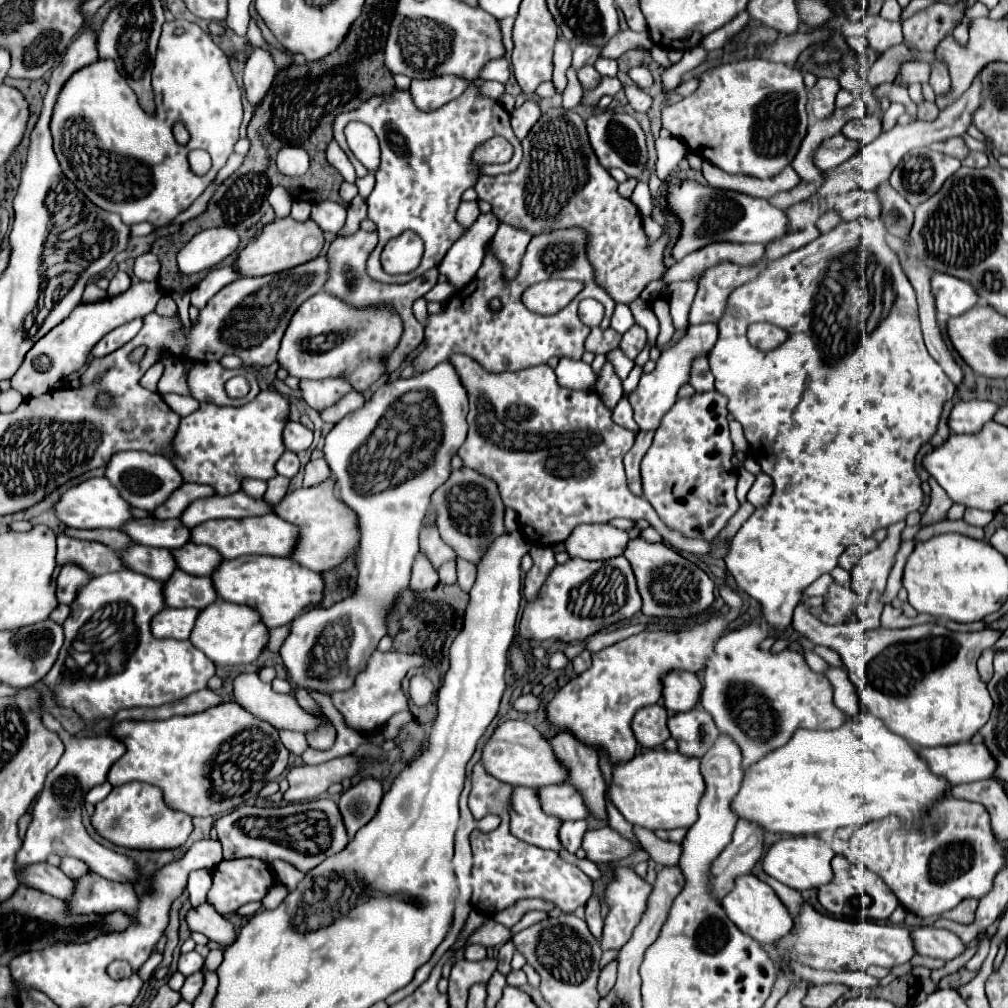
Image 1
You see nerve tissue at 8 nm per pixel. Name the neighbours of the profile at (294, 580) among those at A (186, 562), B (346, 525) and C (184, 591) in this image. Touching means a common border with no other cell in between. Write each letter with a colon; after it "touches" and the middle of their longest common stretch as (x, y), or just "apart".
A: touches (215, 566)
B: touches (304, 566)
C: touches (213, 587)

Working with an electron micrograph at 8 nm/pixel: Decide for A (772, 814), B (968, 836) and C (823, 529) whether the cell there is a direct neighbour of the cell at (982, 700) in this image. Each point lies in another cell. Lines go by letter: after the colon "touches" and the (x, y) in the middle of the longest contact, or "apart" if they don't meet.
A: touches (886, 725)
B: apart
C: touches (793, 611)

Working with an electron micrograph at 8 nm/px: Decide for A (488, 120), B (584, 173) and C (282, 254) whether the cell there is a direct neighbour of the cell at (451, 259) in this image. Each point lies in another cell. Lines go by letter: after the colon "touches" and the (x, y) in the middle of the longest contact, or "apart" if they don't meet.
A: touches (450, 247)
B: touches (496, 216)
C: apart

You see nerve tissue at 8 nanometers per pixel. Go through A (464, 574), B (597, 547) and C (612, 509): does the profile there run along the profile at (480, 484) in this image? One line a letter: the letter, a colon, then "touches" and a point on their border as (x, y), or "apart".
A: touches (467, 560)
B: apart
C: touches (488, 479)

